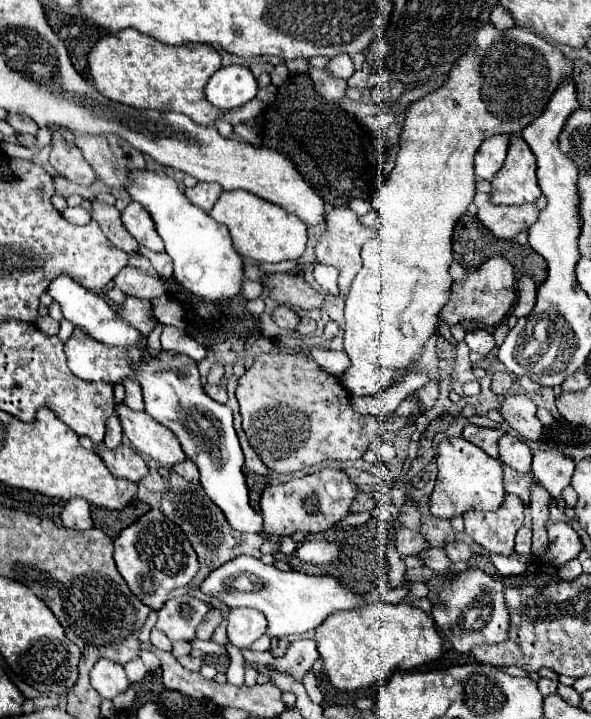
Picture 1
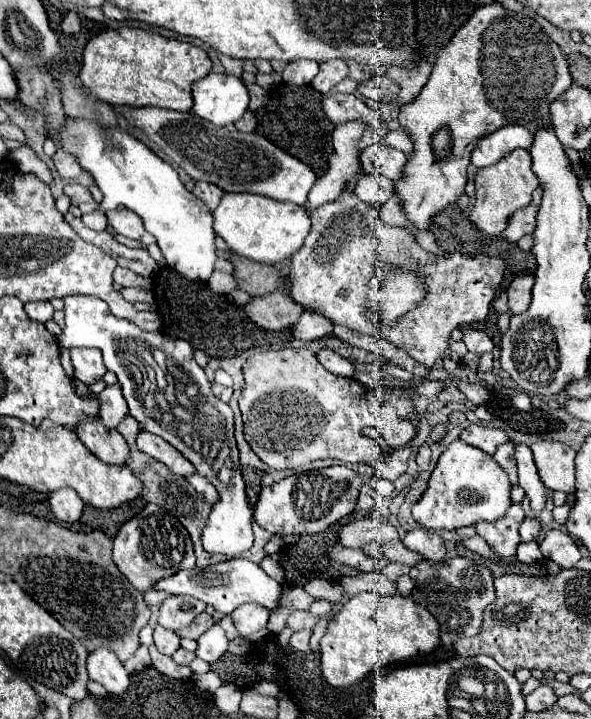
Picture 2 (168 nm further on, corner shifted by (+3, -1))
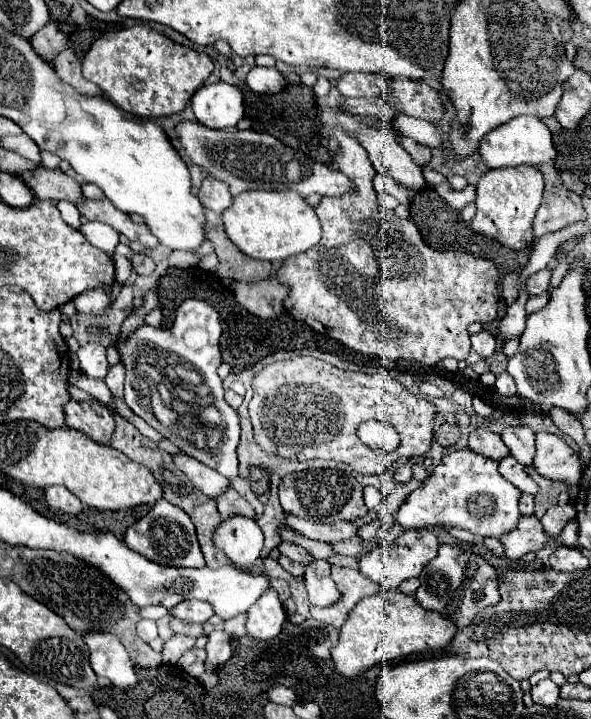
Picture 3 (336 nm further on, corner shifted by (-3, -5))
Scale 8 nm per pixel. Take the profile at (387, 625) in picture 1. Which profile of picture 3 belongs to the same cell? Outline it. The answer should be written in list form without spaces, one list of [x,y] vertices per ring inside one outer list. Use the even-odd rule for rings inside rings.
[[[383,591],[361,599],[351,611],[341,627],[341,637],[331,655],[335,669],[345,677],[355,677],[369,667],[385,661],[397,659],[411,653],[421,653],[429,649],[443,649],[455,637],[457,627],[453,621],[437,611],[423,609],[413,595],[401,591]]]

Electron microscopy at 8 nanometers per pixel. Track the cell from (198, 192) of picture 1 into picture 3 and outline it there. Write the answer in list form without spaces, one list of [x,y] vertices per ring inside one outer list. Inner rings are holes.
[[[205,177],[197,197],[203,203],[203,207],[207,207],[207,209],[211,209],[215,213],[223,213],[233,203],[229,187],[223,181],[213,179],[213,177]]]

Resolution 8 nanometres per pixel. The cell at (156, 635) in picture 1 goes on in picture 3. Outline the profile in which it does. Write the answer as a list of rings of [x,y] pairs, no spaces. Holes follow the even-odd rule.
[[[175,635],[169,641],[165,641],[163,647],[163,661],[165,663],[177,663],[177,659],[195,647],[195,639],[193,637],[185,637],[185,635]]]

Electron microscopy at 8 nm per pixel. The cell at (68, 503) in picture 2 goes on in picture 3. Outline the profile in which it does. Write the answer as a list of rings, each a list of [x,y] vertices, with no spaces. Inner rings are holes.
[[[55,485],[55,487],[45,487],[45,501],[49,503],[49,507],[77,515],[81,511],[81,501],[65,487]]]

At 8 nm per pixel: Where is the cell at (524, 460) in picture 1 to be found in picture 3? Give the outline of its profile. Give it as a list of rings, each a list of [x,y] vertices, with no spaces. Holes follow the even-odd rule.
[[[511,455],[499,461],[499,473],[501,473],[509,483],[513,483],[515,487],[519,487],[523,493],[537,495],[539,485],[531,479],[531,475],[525,471],[525,467],[523,467],[521,463],[517,463],[517,459],[513,459]]]

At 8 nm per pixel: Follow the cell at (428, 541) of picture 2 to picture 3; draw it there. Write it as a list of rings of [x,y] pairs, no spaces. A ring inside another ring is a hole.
[[[409,529],[409,531],[403,531],[397,539],[389,541],[387,545],[383,543],[383,539],[379,539],[377,545],[375,545],[375,549],[359,559],[359,571],[365,577],[373,579],[383,589],[389,589],[389,587],[397,589],[405,579],[419,577],[421,569],[431,559],[435,559],[437,545],[439,545],[437,543],[437,537],[431,531],[425,531],[425,529]]]

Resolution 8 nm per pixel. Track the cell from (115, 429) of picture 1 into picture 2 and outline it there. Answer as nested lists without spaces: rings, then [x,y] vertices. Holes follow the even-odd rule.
[[[119,385],[105,387],[105,391],[99,393],[99,401],[101,401],[99,415],[103,419],[103,425],[107,429],[117,429],[117,425],[129,415],[121,387]]]

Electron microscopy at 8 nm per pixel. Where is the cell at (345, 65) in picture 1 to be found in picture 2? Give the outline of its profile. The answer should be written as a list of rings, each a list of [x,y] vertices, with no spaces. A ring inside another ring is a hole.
[[[331,59],[331,61],[323,61],[319,65],[319,73],[313,77],[311,85],[319,91],[319,93],[329,93],[339,81],[343,81],[349,73],[349,67],[343,59]]]

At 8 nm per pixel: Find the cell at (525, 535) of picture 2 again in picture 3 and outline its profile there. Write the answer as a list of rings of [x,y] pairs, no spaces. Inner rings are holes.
[[[567,503],[567,505],[555,505],[555,507],[551,507],[551,509],[547,509],[547,513],[541,517],[541,523],[543,523],[543,527],[545,527],[545,531],[547,533],[551,533],[551,535],[557,535],[569,521],[573,521],[575,519],[575,507],[571,505],[571,503]]]

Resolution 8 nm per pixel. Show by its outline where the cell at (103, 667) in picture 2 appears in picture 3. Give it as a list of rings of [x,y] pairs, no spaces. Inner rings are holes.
[[[87,631],[83,641],[89,647],[89,661],[97,675],[107,677],[117,687],[131,687],[137,681],[131,657],[113,633]]]

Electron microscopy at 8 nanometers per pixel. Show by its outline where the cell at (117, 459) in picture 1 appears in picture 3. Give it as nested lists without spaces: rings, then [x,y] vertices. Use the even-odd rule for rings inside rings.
[[[69,401],[63,405],[65,425],[85,433],[97,443],[107,445],[113,433],[113,415],[97,401]]]

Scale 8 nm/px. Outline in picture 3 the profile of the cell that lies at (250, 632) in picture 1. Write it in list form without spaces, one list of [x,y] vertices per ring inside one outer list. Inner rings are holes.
[[[269,587],[249,609],[247,631],[249,635],[261,641],[275,639],[281,633],[285,619],[287,619],[287,613],[279,601],[279,595],[273,587]]]

